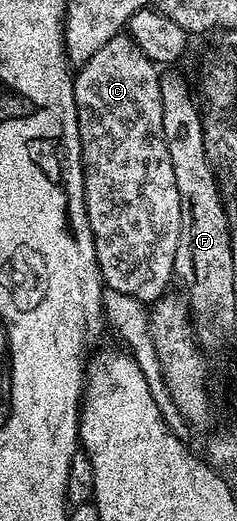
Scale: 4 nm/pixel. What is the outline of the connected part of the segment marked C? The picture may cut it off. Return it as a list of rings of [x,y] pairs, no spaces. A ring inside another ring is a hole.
[[[129,35],[113,36],[107,44],[100,46],[92,58],[77,69],[74,78],[74,97],[78,107],[78,125],[82,139],[82,175],[86,178],[86,213],[90,229],[94,235],[98,268],[102,272],[105,286],[130,294],[143,302],[159,300],[167,295],[166,288],[175,279],[174,263],[176,262],[176,246],[180,242],[180,190],[176,190],[176,174],[172,174],[172,158],[168,158],[168,142],[164,142],[164,110],[160,102],[160,72],[159,69],[139,50]]]

